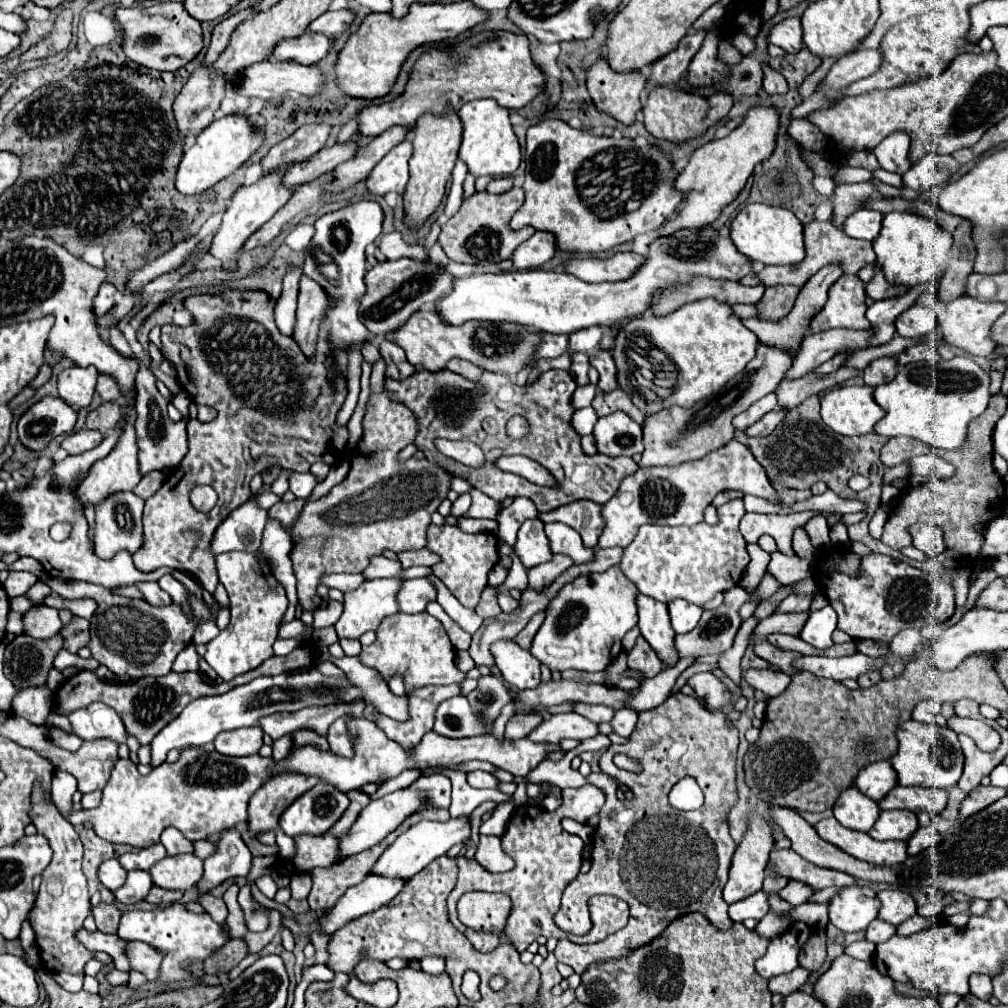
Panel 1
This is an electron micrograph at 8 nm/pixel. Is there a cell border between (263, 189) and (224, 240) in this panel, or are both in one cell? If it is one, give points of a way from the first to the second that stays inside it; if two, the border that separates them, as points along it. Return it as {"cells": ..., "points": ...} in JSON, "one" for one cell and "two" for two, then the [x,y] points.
{"cells":"one","points":[[256,213]]}

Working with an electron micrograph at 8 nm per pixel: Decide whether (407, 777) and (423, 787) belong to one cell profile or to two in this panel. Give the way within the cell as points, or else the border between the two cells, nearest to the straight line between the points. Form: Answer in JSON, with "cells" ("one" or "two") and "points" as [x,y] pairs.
{"cells":"two","points":[[371,801],[380,799],[386,794],[396,792],[396,790],[407,788],[418,778],[422,777]]}

